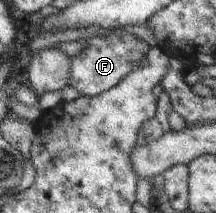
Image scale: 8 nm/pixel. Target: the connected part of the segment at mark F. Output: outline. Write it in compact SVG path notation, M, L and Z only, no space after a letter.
M127 29L110 30L107 37L92 37L87 39L86 43L87 47L71 58L73 67L71 86L74 87L81 96L89 97L103 95L106 91L117 87L135 67L142 65L145 58L149 58L150 49L152 48L147 41L140 39L137 35L133 35L133 33L127 31Z

